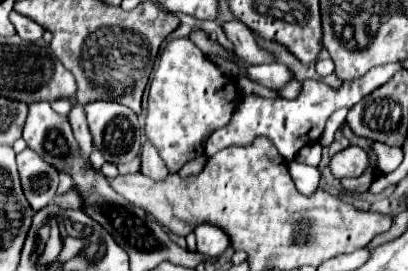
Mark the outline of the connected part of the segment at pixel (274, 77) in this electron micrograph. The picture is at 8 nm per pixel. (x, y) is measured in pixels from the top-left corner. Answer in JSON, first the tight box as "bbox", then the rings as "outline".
{"bbox":[245,64,291,88],"outline":[[[261,64],[261,66],[249,66],[245,70],[247,78],[263,84],[267,88],[279,88],[291,80],[291,72],[283,64]]]}

